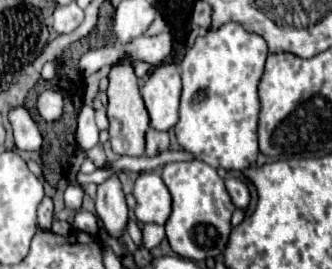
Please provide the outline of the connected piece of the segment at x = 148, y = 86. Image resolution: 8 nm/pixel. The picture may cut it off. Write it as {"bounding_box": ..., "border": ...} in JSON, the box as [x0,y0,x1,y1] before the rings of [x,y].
{"bounding_box":[140,63,180,131],"border":[[[174,63],[156,67],[150,73],[150,79],[140,87],[142,99],[146,103],[150,125],[156,131],[170,131],[178,121],[180,105],[180,73]]]}

